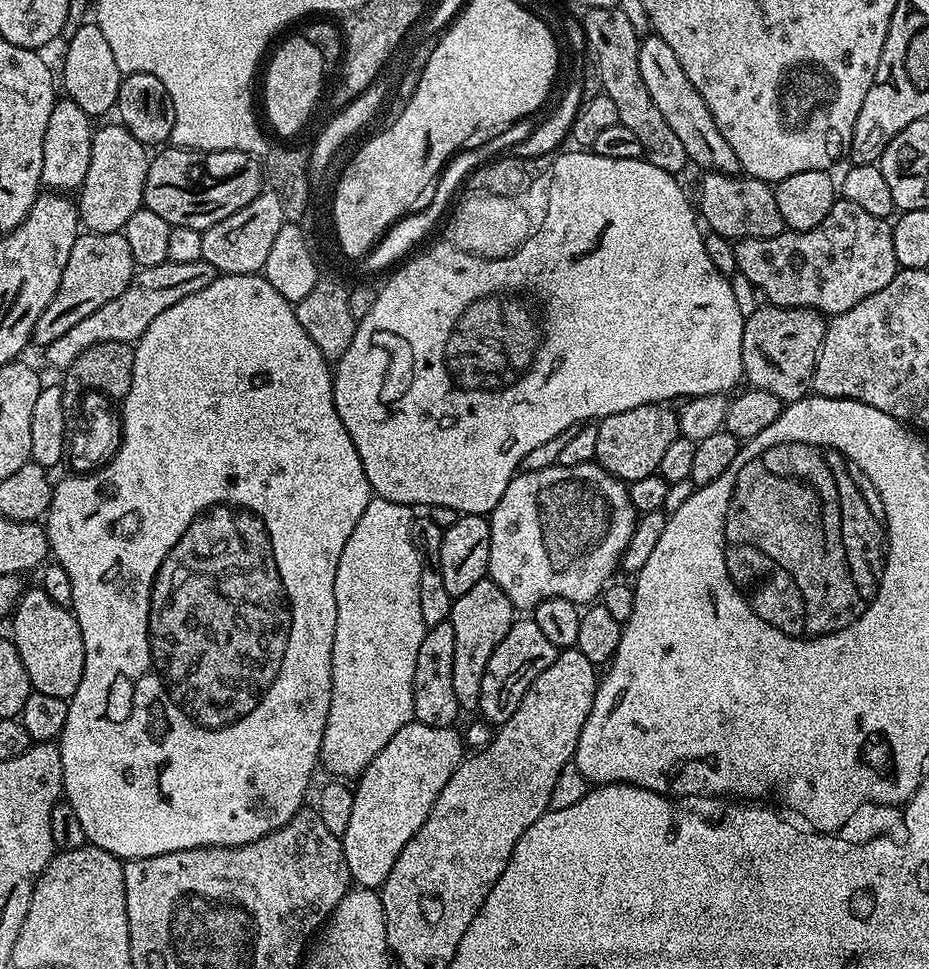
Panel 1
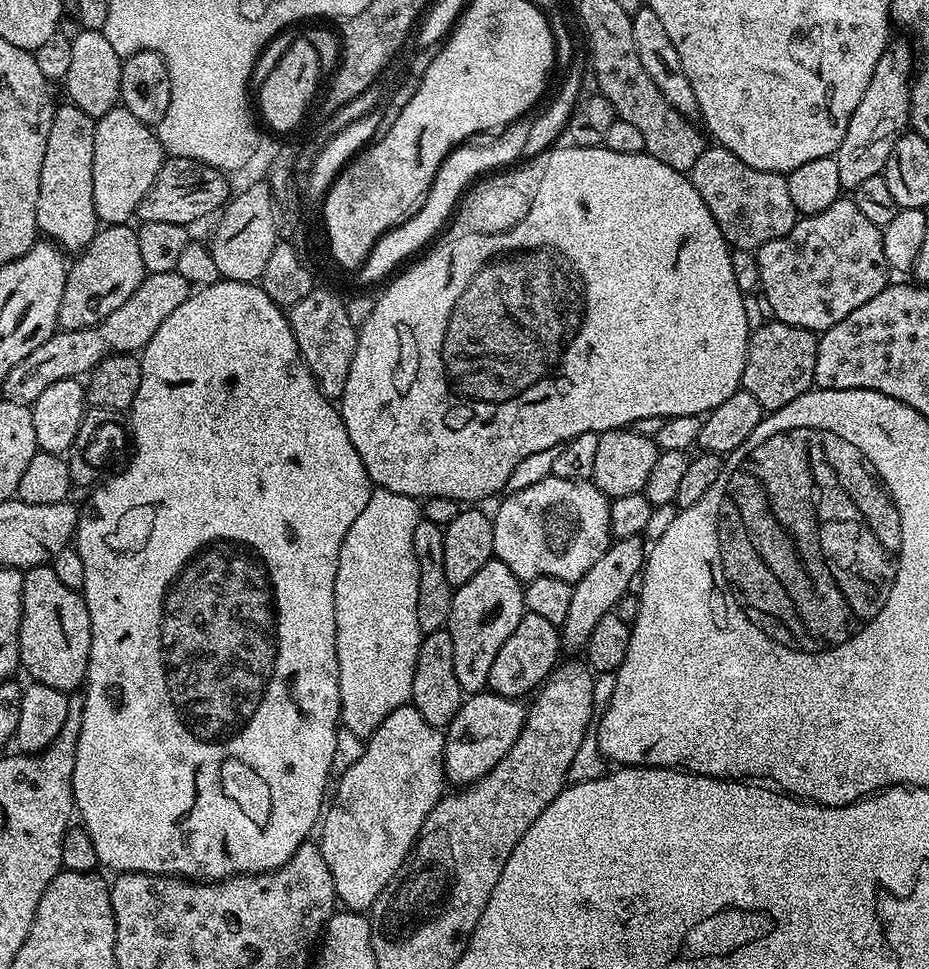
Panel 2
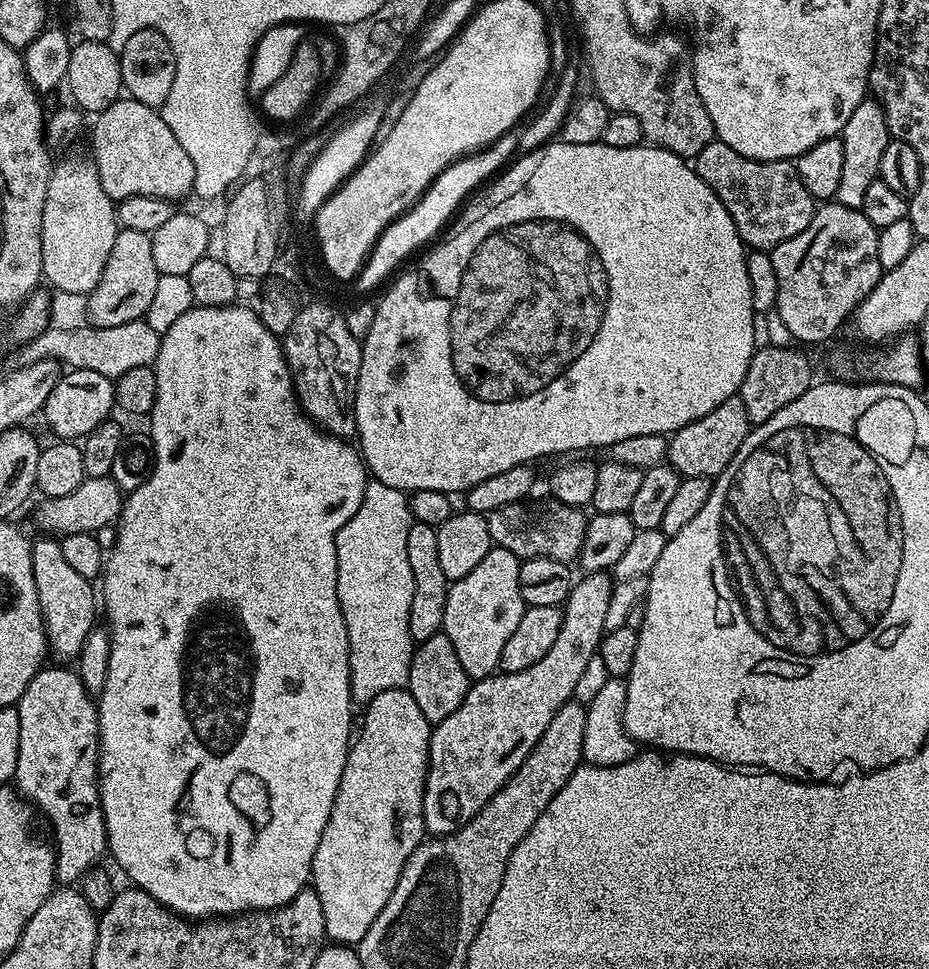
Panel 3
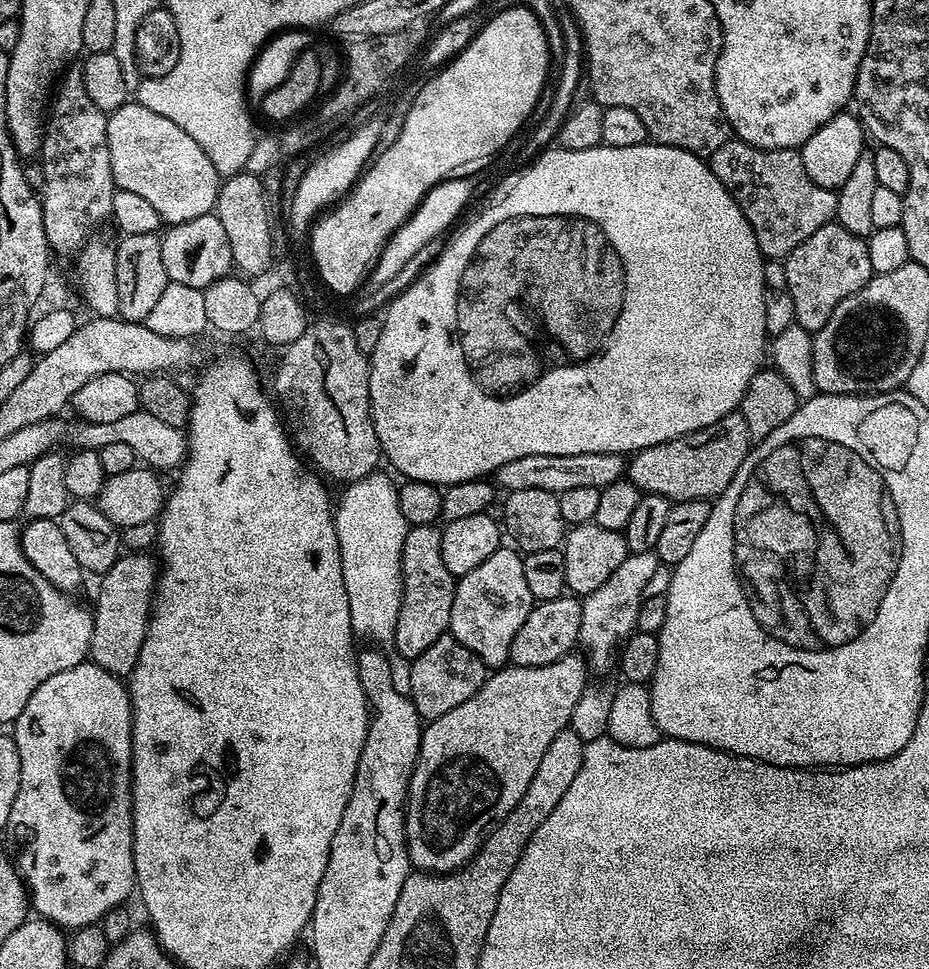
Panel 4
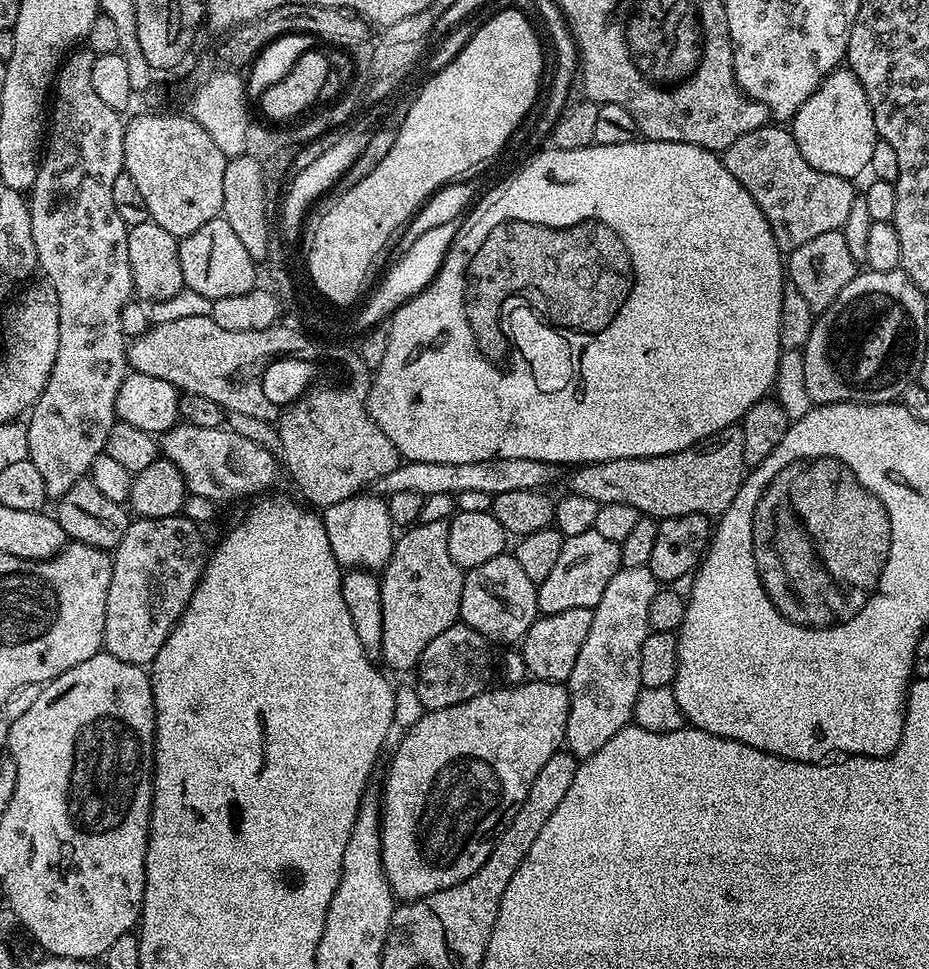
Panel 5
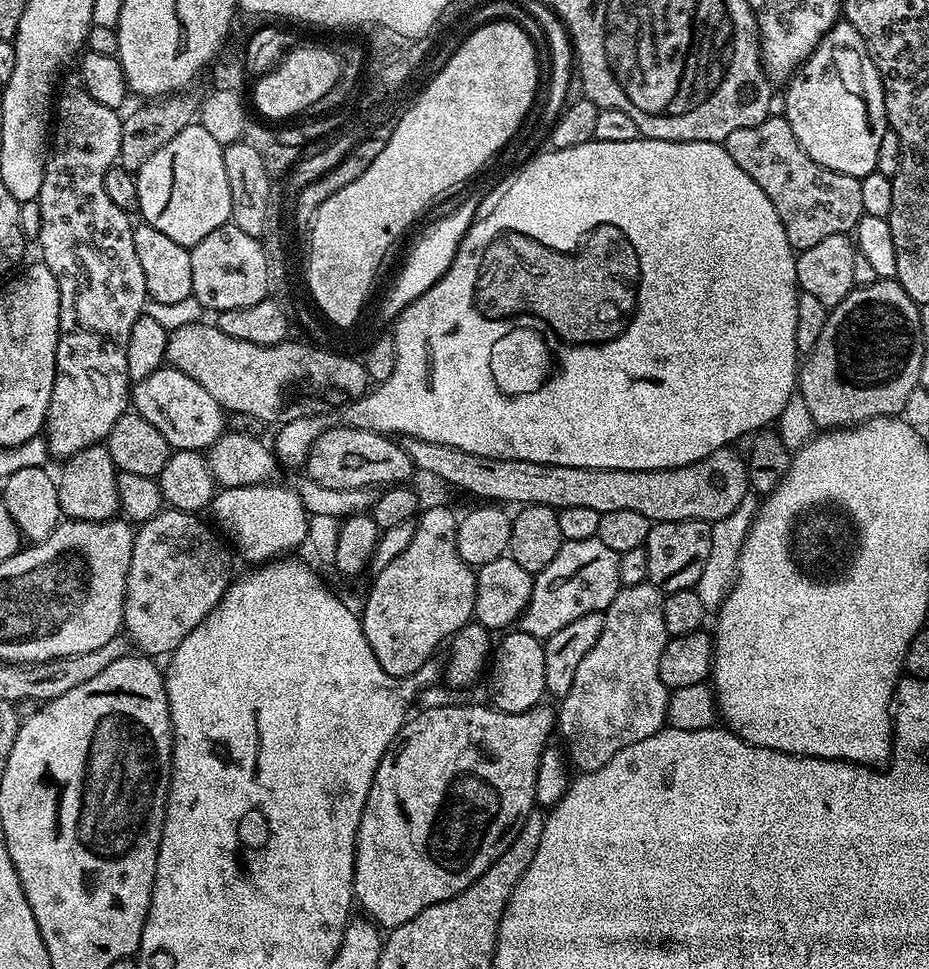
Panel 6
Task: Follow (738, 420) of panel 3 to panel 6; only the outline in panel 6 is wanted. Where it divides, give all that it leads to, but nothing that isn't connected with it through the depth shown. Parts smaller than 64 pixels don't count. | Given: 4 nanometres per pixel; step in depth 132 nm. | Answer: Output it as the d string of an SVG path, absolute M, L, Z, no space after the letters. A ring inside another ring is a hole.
M413 436L407 437L403 441L402 447L405 454L410 458L413 469L425 472L428 476L437 476L440 480L445 480L448 484L453 484L456 488L461 488L464 492L469 492L472 496L477 496L477 501L480 502L499 502L501 505L509 506L508 504L516 504L515 506L527 506L529 504L541 504L547 508L569 508L570 506L590 506L590 510L598 510L599 512L609 512L610 510L635 510L637 514L642 514L646 519L653 522L662 520L706 520L713 522L718 519L726 518L728 514L732 514L739 506L739 502L743 496L750 492L748 486L748 466L743 455L740 456L735 451L735 447L719 448L714 450L714 454L710 454L706 458L702 458L698 462L690 462L690 466L678 466L677 468L667 468L666 470L606 470L605 468L579 468L578 466L554 466L553 464L543 464L542 462L526 462L525 460L499 460L498 458L490 458L489 456L479 456L478 454L470 454L466 450L458 450L454 446L442 446L436 442L426 442L419 440Z

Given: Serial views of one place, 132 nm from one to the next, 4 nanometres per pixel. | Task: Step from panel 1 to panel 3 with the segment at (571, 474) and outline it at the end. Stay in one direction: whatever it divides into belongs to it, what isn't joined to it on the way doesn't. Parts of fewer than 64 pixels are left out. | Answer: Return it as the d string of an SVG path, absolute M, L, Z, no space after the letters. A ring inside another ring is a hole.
M549 499L547 503L540 504L537 508L524 508L528 506L523 503L511 504L487 513L493 545L510 550L521 560L541 556L565 562L575 561L584 541L585 513L579 508L559 504L554 499Z

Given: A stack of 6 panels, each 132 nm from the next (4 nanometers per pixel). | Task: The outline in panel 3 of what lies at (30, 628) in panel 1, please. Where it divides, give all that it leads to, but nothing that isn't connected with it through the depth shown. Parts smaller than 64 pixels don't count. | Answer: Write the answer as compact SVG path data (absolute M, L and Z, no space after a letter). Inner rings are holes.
M40 538L32 546L32 565L34 566L34 586L38 590L38 602L42 610L44 619L44 632L48 636L48 647L51 655L61 656L61 661L68 662L78 657L86 642L89 634L93 632L96 623L96 608L98 612L98 592L94 587L93 581L82 578L82 574L77 574L66 562L62 555L60 540L56 538Z

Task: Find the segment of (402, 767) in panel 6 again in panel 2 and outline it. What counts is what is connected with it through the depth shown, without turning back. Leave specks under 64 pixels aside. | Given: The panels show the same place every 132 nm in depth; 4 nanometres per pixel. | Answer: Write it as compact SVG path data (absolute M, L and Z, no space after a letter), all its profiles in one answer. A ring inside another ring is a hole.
M631 536L621 540L613 539L608 545L606 554L582 574L580 580L572 584L570 594L570 611L566 613L566 622L559 625L560 647L565 653L583 653L590 642L590 636L594 626L601 621L602 616L615 609L616 603L623 597L629 595L630 578L634 574L642 572L646 559L646 544L640 536ZM491 690L477 692L461 703L458 714L444 732L444 774L452 786L467 786L481 780L518 742L526 708L520 700L505 700Z

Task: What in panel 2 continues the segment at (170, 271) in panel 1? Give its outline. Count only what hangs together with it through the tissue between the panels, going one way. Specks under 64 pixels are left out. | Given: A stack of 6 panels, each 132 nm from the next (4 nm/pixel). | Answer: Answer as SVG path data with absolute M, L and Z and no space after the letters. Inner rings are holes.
M150 272L144 277L144 281L100 324L95 324L92 328L83 328L66 332L56 331L49 340L42 342L34 354L26 354L14 370L2 381L4 388L3 395L9 400L16 400L20 404L31 405L32 401L46 390L46 386L54 386L54 382L63 380L75 380L84 378L91 373L92 369L104 359L105 356L113 352L116 354L136 354L143 350L154 338L154 330L162 326L162 322L182 302L186 302L194 291L193 285L182 278L182 274L175 272Z

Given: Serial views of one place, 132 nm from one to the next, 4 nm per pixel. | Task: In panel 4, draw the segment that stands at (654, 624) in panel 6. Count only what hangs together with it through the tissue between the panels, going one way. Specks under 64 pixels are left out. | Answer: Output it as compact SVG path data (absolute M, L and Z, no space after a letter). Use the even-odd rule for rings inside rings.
M648 548L633 551L618 564L614 573L598 582L598 586L585 588L579 593L580 623L585 629L588 627L594 635L604 636L604 650L609 656L615 653L617 646L629 633L635 631L634 621L638 604L645 595L646 584L659 565L660 558L655 551Z

